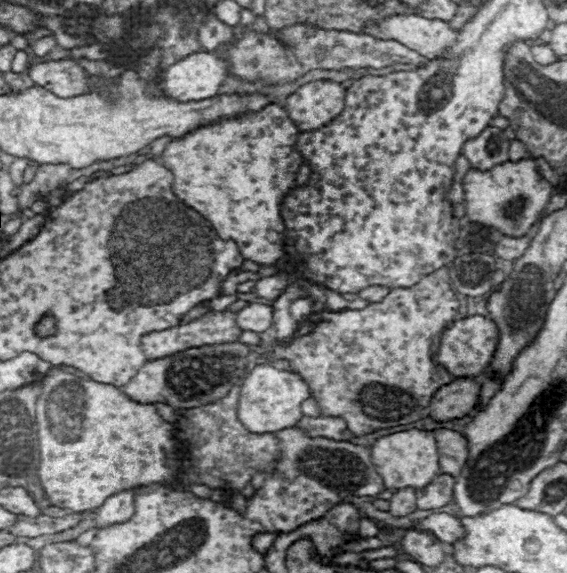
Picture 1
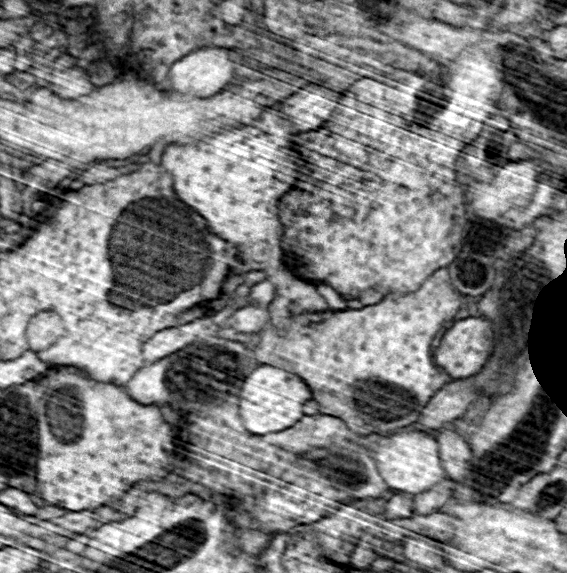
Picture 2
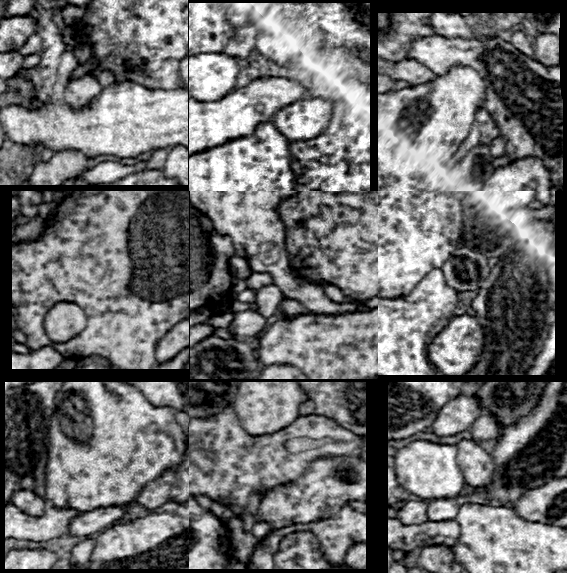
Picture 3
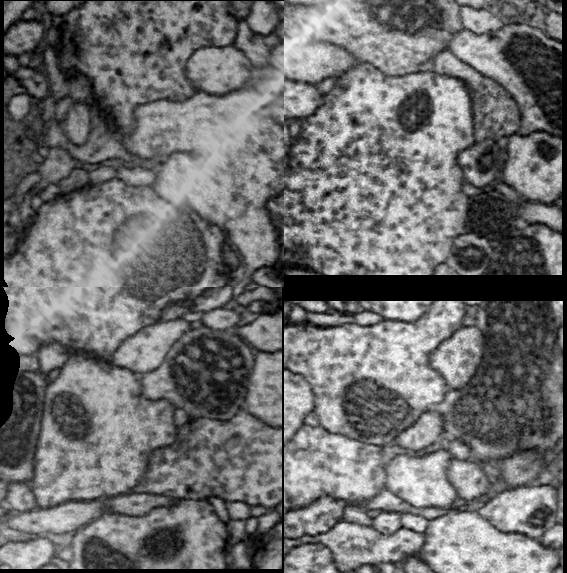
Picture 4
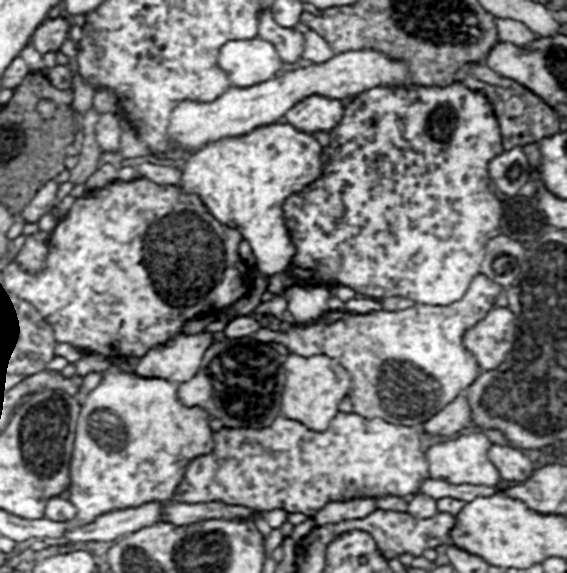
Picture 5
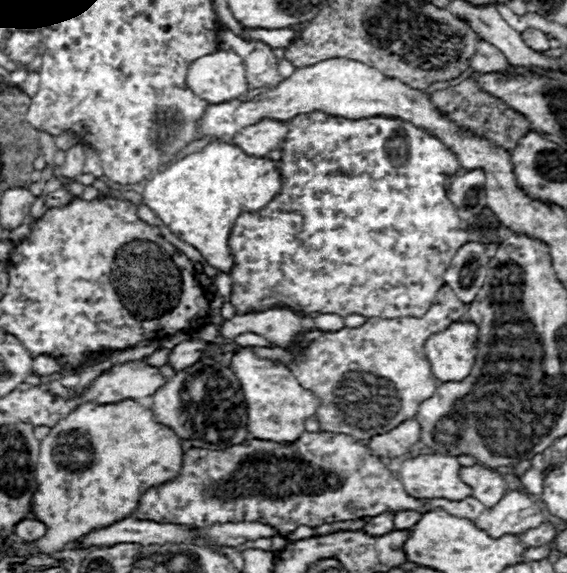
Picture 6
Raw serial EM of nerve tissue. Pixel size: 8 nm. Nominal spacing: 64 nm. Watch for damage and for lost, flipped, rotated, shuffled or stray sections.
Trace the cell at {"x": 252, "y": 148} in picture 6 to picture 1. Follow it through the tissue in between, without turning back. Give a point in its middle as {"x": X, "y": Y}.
{"x": 313, "y": 106}

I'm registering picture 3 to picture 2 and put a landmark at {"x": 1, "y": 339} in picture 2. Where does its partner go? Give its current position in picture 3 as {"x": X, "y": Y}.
{"x": 20, "y": 330}

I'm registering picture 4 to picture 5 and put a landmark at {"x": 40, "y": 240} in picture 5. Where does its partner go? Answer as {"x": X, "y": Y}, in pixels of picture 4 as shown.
{"x": 8, "y": 239}

